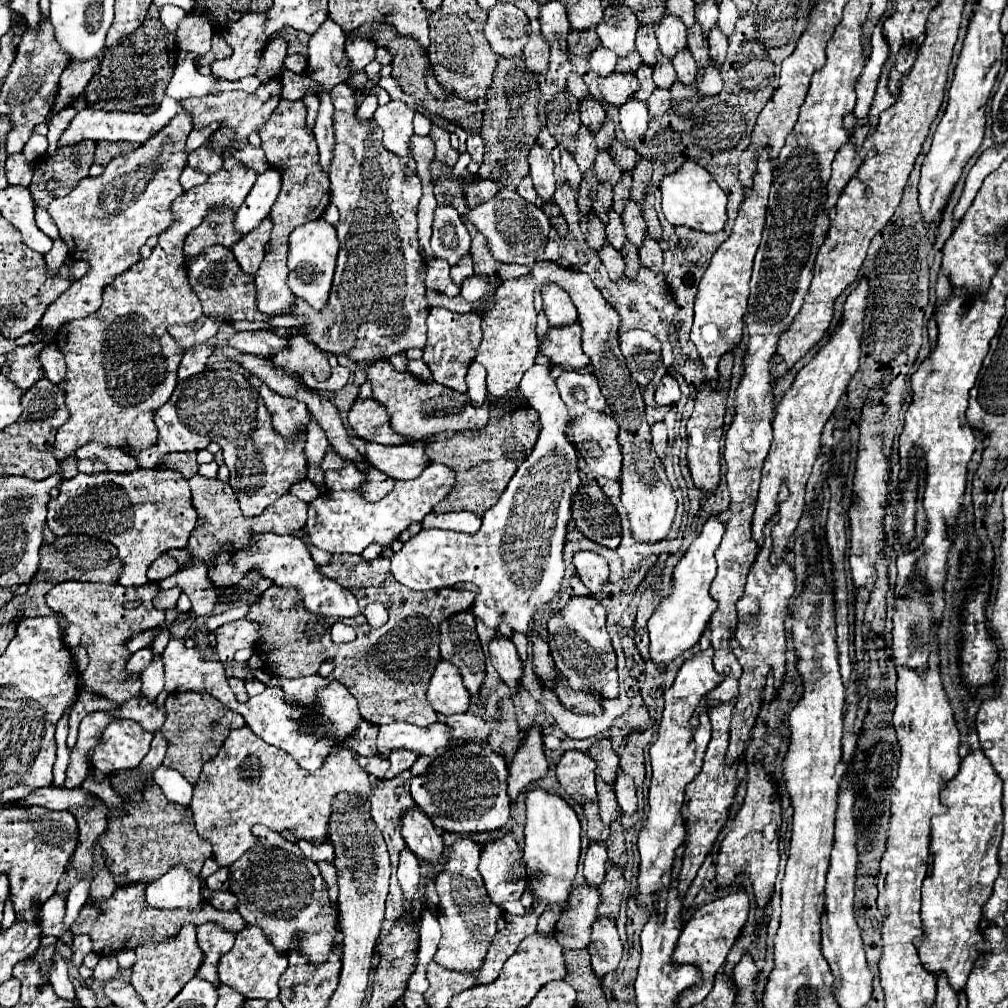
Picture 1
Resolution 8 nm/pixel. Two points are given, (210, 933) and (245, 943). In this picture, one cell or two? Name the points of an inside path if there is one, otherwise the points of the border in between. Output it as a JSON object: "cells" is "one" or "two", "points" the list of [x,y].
{"cells":"two","points":[[220,984],[217,973],[217,963],[219,962],[219,959],[223,955],[225,955],[225,953],[228,953],[233,948],[236,939],[236,934]]}

